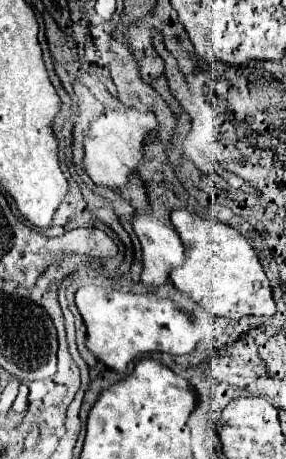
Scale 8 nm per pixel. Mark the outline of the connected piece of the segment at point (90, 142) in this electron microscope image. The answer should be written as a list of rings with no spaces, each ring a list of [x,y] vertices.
[[[111,109],[105,111],[99,119],[95,119],[85,133],[85,159],[83,167],[87,175],[95,181],[95,185],[121,189],[129,183],[129,175],[137,171],[139,163],[143,161],[143,141],[151,131],[157,129],[157,119],[151,111],[139,109]]]

